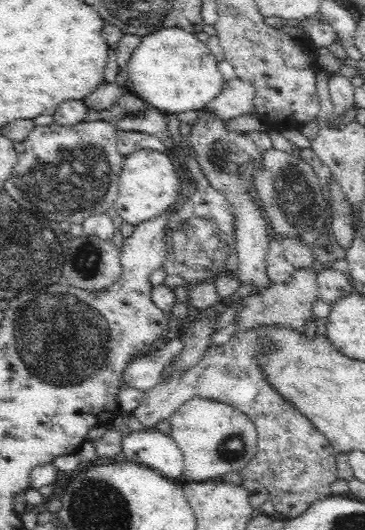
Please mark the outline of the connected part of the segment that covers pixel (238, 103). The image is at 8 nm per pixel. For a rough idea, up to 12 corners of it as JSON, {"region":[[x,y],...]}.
{"region":[[236,77],[203,111],[222,121],[252,114],[254,87]]}

